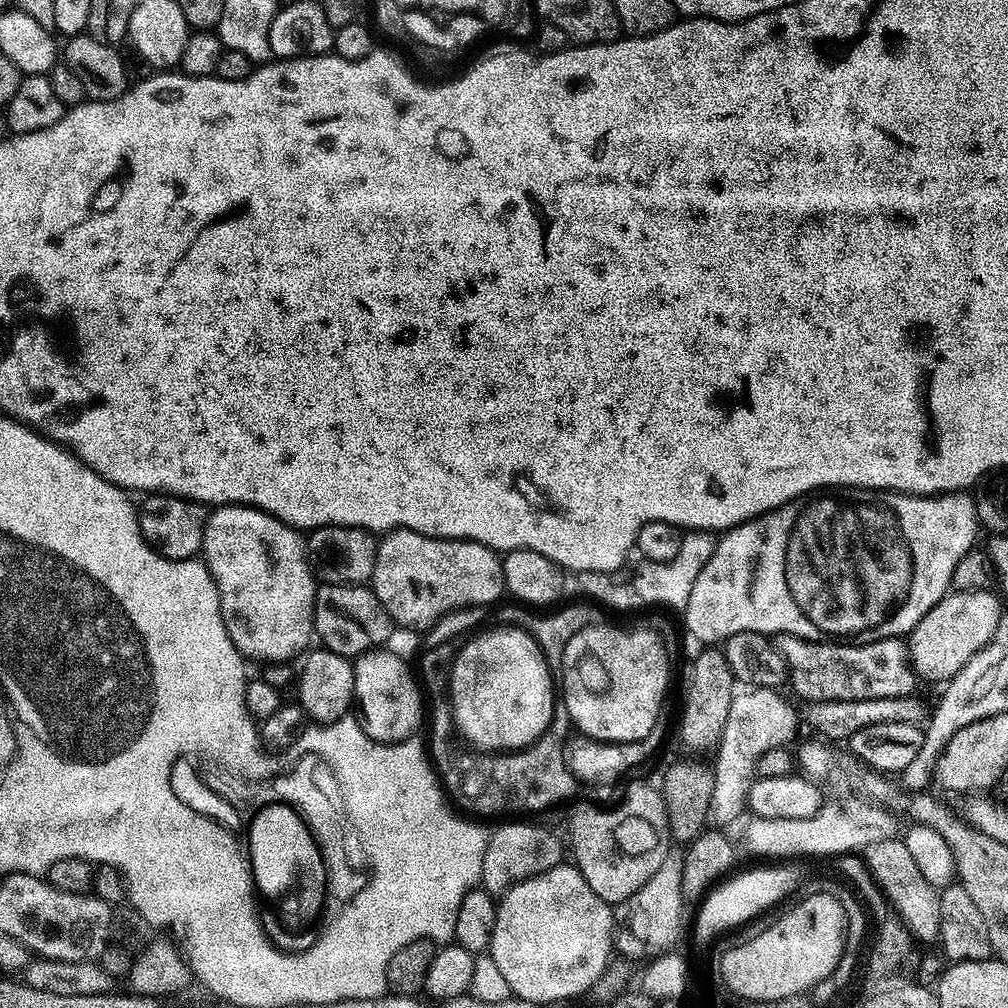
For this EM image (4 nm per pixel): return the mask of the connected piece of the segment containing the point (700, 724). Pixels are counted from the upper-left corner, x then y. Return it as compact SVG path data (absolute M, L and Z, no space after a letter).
M706 646L694 660L692 681L684 696L684 713L680 716L680 736L688 748L712 748L719 745L726 732L726 718L730 714L730 702L737 691L738 683L726 662L723 649Z

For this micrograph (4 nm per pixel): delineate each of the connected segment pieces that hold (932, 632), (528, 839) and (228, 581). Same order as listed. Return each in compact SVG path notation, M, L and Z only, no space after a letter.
M949 591L931 610L916 623L906 637L907 655L913 672L921 681L949 681L974 658L994 636L1002 615L1001 597L995 591Z
M504 824L501 828L491 829L486 854L482 854L479 887L493 898L503 896L509 888L523 880L558 867L566 856L565 845L561 844L556 841L554 833L536 824Z
M243 504L216 506L207 513L204 522L202 559L220 595L224 631L241 657L268 660L264 662L288 662L291 656L299 657L309 647L307 644L314 640L312 615L318 581L308 562L305 537L297 529L283 524L278 517L260 508Z

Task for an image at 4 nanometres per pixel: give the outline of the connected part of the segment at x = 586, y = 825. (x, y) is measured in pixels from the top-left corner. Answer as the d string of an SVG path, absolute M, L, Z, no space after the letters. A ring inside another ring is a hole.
M632 784L617 808L578 809L568 820L568 840L575 867L580 869L598 898L613 906L619 906L623 900L631 901L658 866L662 866L662 858L666 858L670 847L667 810L661 789L648 784Z

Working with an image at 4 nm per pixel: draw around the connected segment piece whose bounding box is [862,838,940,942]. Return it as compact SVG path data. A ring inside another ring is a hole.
M893 838L890 840L879 840L868 848L863 849L862 857L868 863L874 879L880 883L884 896L896 907L895 914L898 920L904 924L905 929L917 941L932 940L939 941L940 938L940 892L926 878L922 878L918 865L910 850L906 850L903 839Z

